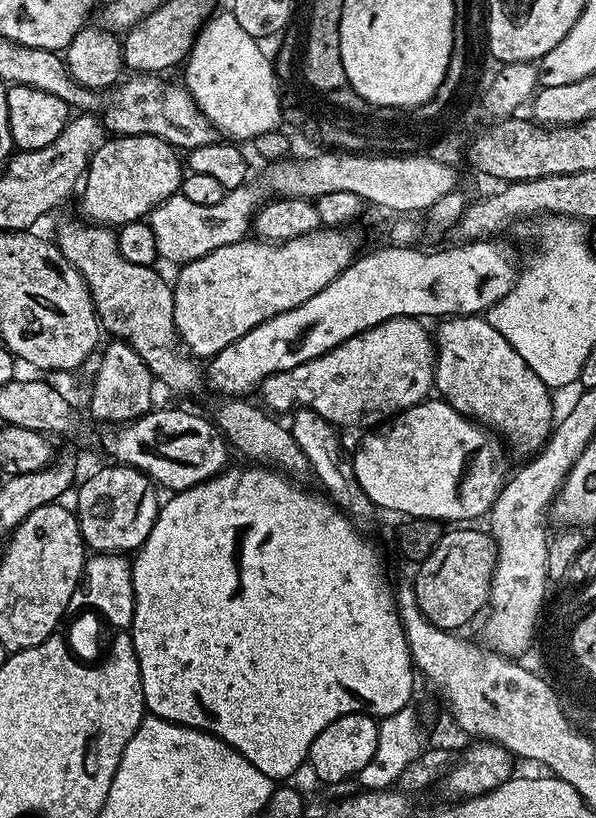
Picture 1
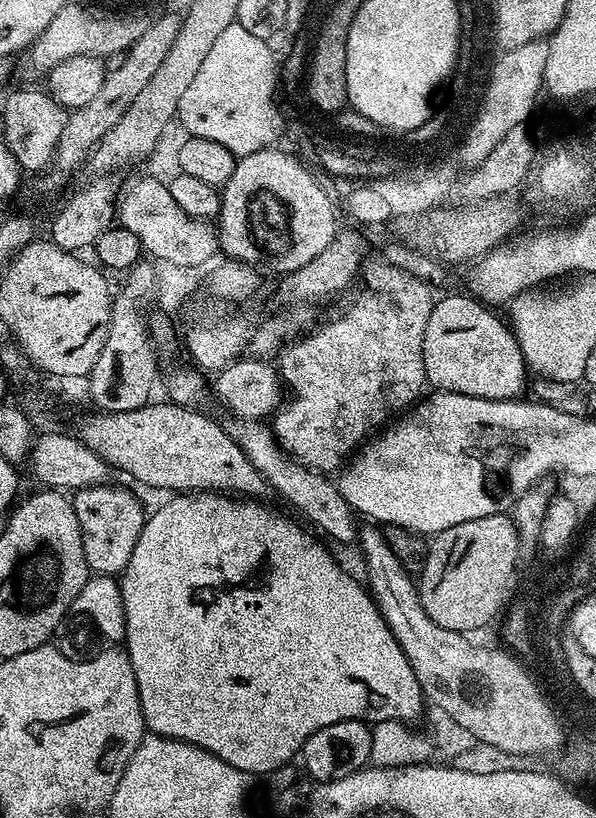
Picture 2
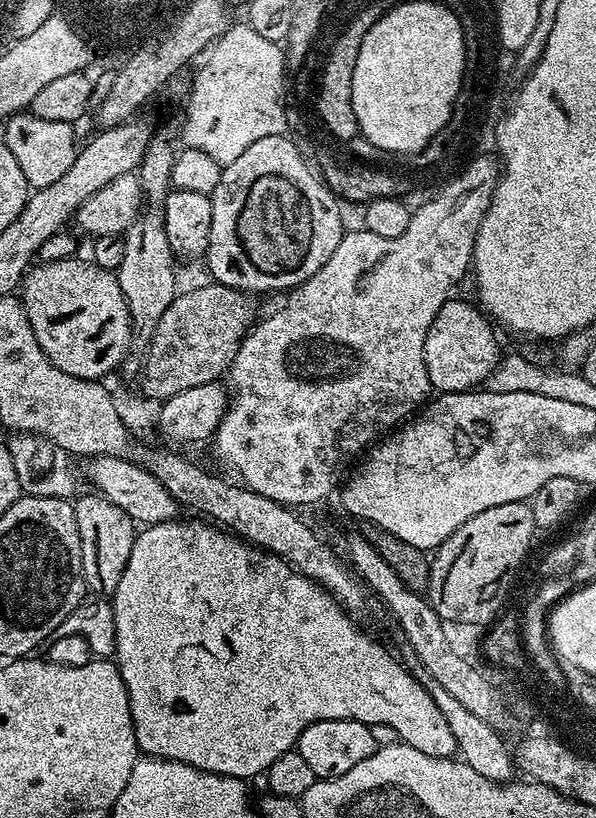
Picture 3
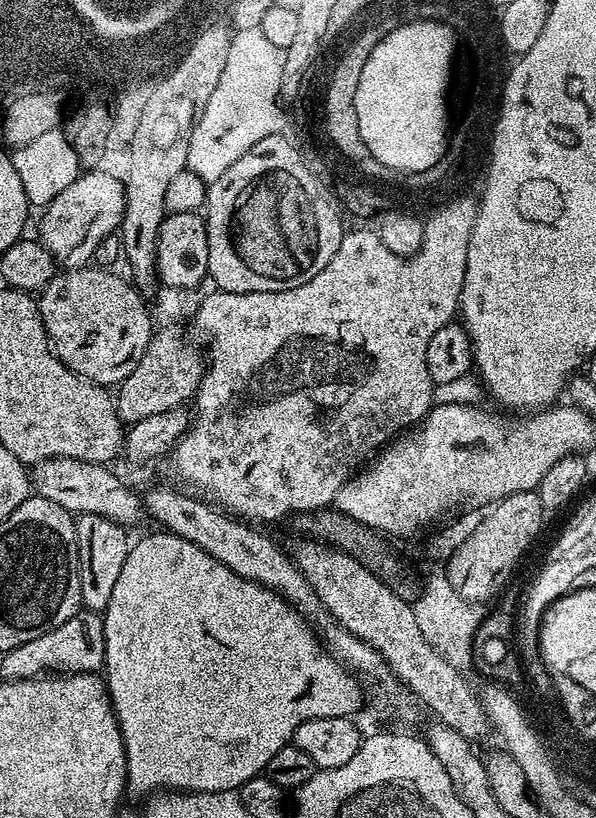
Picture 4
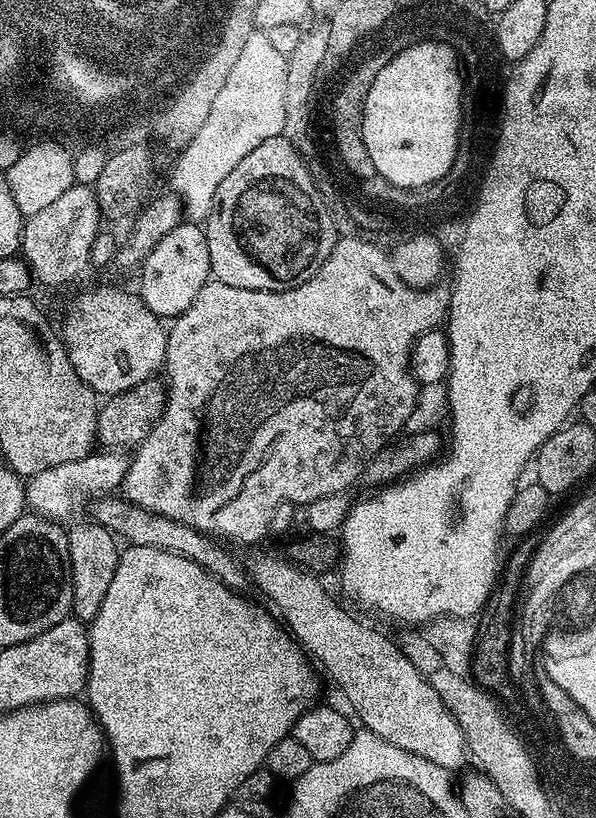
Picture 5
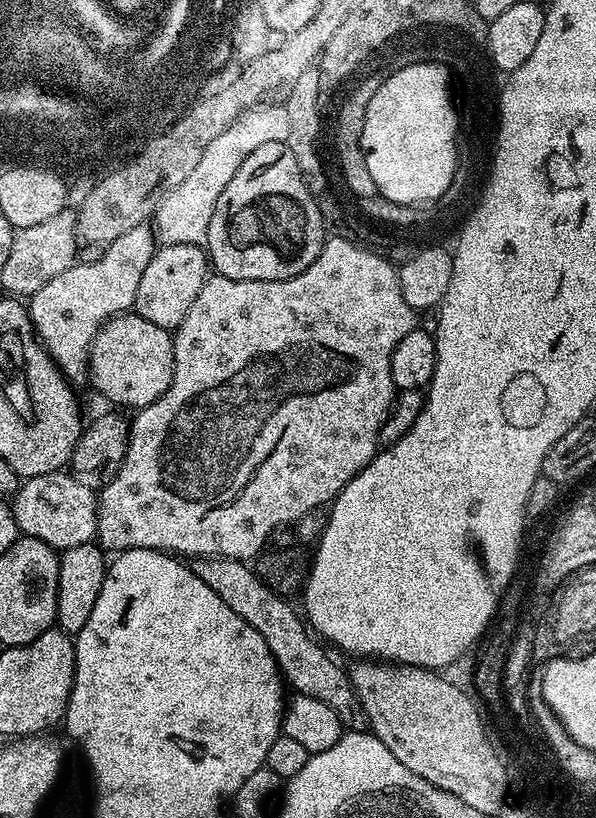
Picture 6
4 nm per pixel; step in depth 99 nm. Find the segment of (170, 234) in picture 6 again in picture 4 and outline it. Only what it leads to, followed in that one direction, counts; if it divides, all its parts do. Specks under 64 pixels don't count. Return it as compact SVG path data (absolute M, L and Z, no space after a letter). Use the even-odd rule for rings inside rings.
M260 27L232 32L222 78L218 78L218 86L214 86L214 94L210 94L210 102L206 102L206 110L196 119L190 134L187 171L198 174L205 182L217 180L250 146L258 146L262 138L283 133L275 101L280 68L281 53L264 40Z

